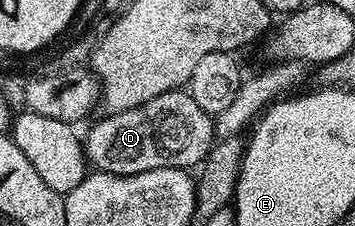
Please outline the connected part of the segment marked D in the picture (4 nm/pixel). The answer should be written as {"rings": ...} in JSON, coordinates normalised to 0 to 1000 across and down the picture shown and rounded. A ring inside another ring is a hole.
{"rings":[[[513,389],[439,425],[389,478],[293,513],[248,593],[239,588],[234,624],[239,704],[256,739],[321,774],[386,774],[389,761],[468,739],[530,752],[572,721],[606,628],[600,518]]]}

